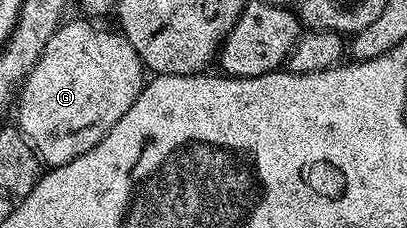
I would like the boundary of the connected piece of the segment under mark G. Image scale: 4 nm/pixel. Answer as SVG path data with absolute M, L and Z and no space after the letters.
M67 20L60 25L49 44L45 44L37 64L27 73L17 94L17 125L27 141L35 147L40 163L48 167L64 166L69 164L69 160L77 160L77 156L89 152L89 148L99 143L109 132L109 128L113 128L113 124L117 124L117 120L121 120L121 116L125 116L125 112L133 108L133 100L137 100L145 85L143 61L122 32L102 30L99 27L102 25L91 20L78 21Z

